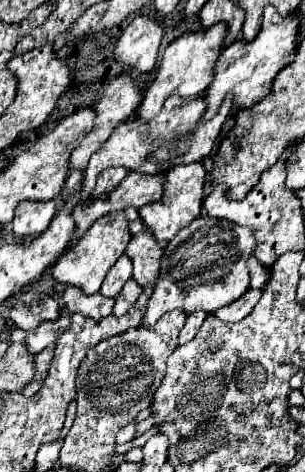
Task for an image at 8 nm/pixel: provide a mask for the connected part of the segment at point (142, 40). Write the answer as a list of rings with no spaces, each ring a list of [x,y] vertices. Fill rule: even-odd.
[[[136,16],[116,44],[116,60],[134,72],[150,72],[156,64],[164,30],[150,16]]]

